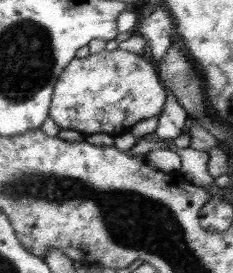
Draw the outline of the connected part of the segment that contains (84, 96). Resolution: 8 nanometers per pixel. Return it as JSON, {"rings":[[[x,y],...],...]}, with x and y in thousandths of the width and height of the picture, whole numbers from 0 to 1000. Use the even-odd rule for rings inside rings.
{"rings":[[[451,176],[408,201],[365,212],[322,205],[262,264],[223,341],[215,429],[258,473],[313,473],[352,495],[451,487],[485,502],[545,491],[562,469],[614,436],[682,421],[712,374],[712,330],[674,260],[674,245],[635,209],[614,209],[532,179],[468,187]]]}

